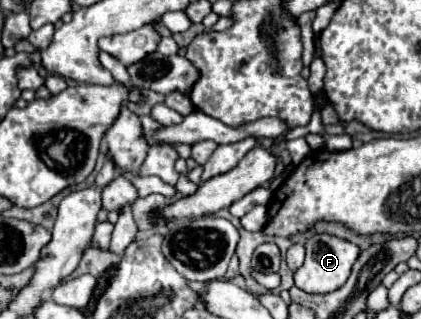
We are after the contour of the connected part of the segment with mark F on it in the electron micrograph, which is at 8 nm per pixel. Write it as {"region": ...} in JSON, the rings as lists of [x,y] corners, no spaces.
{"region":[[[313,235],[305,247],[307,247],[307,257],[301,269],[295,273],[295,285],[305,293],[317,293],[317,295],[333,293],[333,289],[339,289],[347,281],[353,263],[361,253],[357,245],[349,241],[341,241],[331,235]]]}

